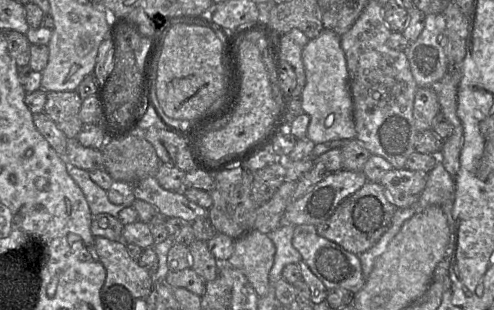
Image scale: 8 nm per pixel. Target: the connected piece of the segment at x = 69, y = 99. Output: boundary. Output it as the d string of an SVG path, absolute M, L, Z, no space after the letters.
M77 91L47 92L46 113L68 140L77 140L83 127L80 119L82 99Z

